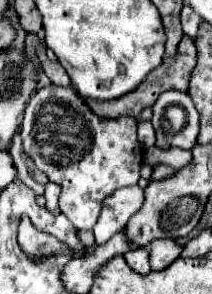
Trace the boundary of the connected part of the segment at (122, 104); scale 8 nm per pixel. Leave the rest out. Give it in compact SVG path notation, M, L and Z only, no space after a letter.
M182 37L180 45L178 45L178 51L174 57L168 57L164 55L164 61L162 65L146 77L146 81L132 93L124 95L124 97L118 97L114 101L96 101L96 99L86 99L86 103L90 105L90 109L98 115L98 117L122 117L122 115L128 115L128 117L140 117L140 111L144 107L152 107L156 97L164 91L170 91L170 89L178 89L178 91L186 91L188 89L188 81L190 81L190 73L192 69L196 67L196 47L194 47L194 39L192 37Z

